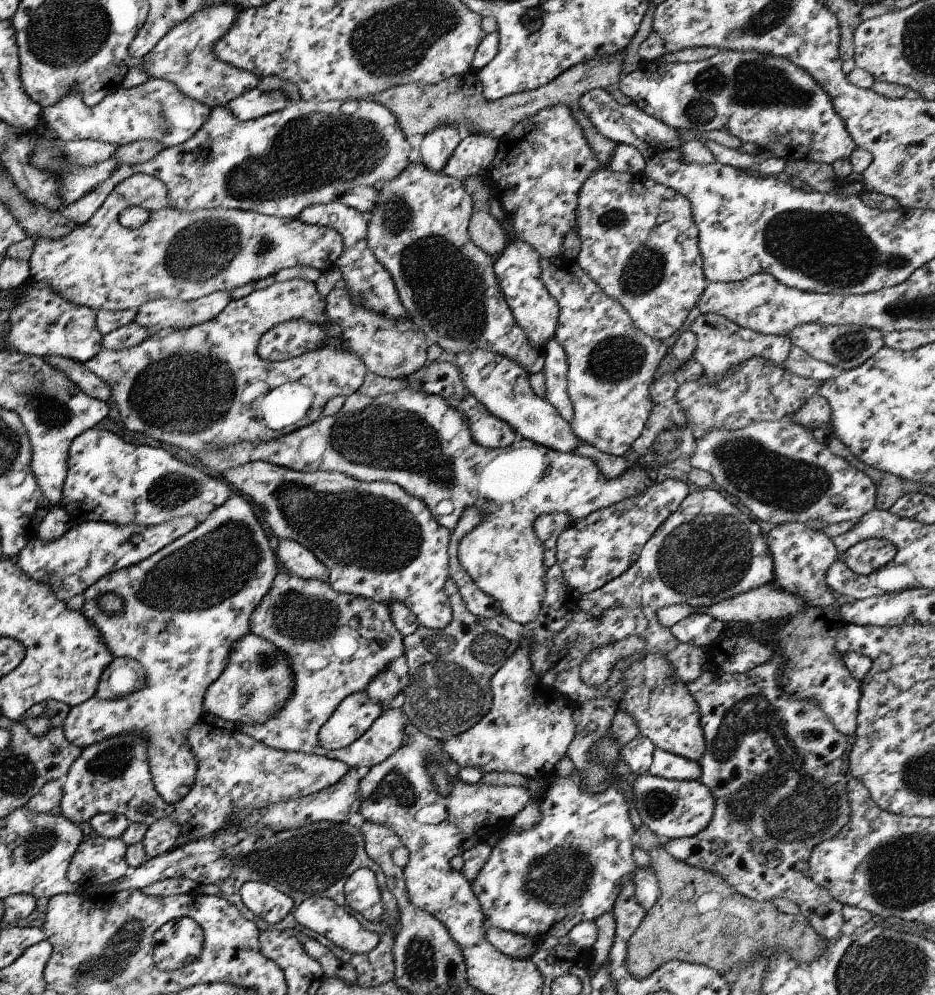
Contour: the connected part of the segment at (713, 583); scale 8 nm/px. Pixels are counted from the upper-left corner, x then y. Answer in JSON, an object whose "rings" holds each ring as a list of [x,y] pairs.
{"rings":[[[713,488],[691,489],[689,494],[654,531],[645,542],[637,560],[625,572],[612,578],[594,591],[579,595],[576,606],[597,619],[606,610],[623,607],[651,607],[657,609],[689,603],[692,607],[706,607],[714,602],[731,598],[734,594],[770,584],[773,578],[770,557],[759,526],[728,502]]]}

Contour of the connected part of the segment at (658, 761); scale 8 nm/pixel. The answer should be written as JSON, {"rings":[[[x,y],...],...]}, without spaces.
{"rings":[[[655,749],[646,770],[650,775],[676,781],[692,781],[699,778],[702,762],[694,761],[661,749]]]}

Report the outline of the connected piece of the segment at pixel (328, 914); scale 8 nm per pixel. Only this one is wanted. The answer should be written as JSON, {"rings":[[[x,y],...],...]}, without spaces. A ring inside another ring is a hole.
{"rings":[[[309,897],[303,900],[295,908],[294,919],[301,927],[308,928],[319,936],[325,936],[336,947],[350,953],[368,953],[379,942],[378,934],[362,929],[349,914],[348,909],[333,904],[332,900],[328,898]]]}

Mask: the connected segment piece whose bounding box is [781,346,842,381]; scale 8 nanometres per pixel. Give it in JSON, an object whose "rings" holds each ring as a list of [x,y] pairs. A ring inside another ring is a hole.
{"rings":[[[792,346],[781,368],[803,378],[824,381],[836,377],[842,370],[826,362],[814,359],[803,349]]]}

